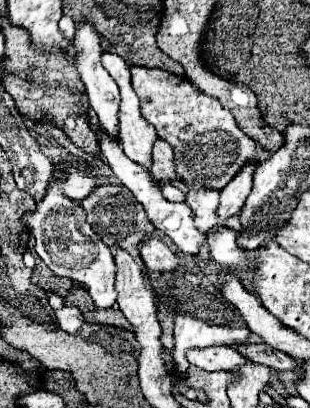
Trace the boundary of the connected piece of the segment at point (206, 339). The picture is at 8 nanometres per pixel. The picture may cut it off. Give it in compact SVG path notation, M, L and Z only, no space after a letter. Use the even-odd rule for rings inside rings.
M181 315L181 319L175 321L175 349L173 359L177 365L177 371L185 375L187 363L187 351L199 349L199 347L211 347L211 345L249 345L249 329L231 329L231 327L219 327L209 325L201 319L195 319L191 315Z

